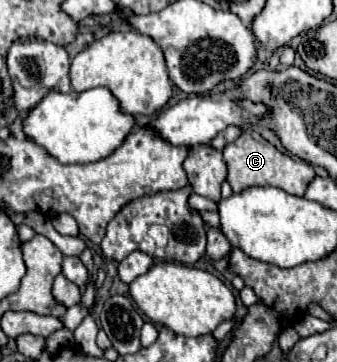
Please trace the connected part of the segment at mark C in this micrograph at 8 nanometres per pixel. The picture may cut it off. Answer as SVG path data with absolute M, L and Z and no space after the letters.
M243 130L241 136L223 148L223 160L227 164L227 182L233 192L241 192L249 186L275 186L293 196L303 196L309 182L315 178L313 168L299 158L291 158L289 154L279 152L273 144L263 140L253 130Z

